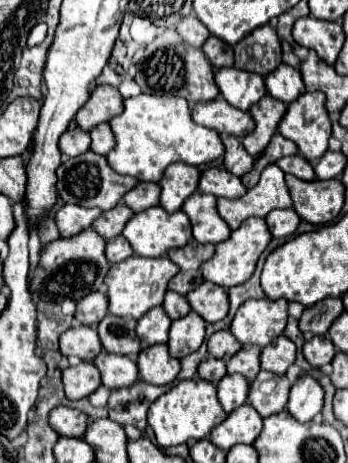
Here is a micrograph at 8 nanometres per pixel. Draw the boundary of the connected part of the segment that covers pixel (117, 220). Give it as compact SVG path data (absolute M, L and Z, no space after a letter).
M120 202L116 208L104 212L104 214L92 224L92 228L94 228L102 238L112 240L112 238L116 238L116 236L122 234L126 222L128 222L132 216L134 216L134 212L132 212L124 202Z

